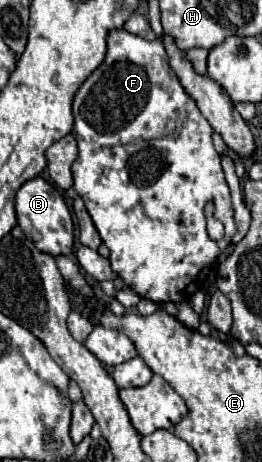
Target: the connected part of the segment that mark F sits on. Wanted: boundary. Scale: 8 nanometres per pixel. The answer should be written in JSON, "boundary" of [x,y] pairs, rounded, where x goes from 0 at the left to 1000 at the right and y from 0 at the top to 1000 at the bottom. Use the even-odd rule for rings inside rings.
{"boundary":[[[431,63],[408,80],[408,123],[401,132],[332,167],[332,175],[302,188],[294,206],[286,206],[286,219],[279,219],[279,253],[286,253],[286,271],[279,271],[279,297],[294,305],[294,318],[302,318],[302,335],[294,344],[279,348],[279,405],[286,413],[302,418],[302,426],[324,435],[324,448],[393,517],[393,526],[416,535],[424,552],[416,552],[416,565],[424,565],[424,582],[508,626],[523,630],[538,643],[553,647],[576,647],[576,652],[607,652],[607,656],[691,656],[698,647],[721,647],[744,630],[767,626],[767,613],[775,604],[798,595],[805,587],[805,574],[828,565],[836,548],[882,526],[882,513],[897,509],[905,491],[897,491],[897,478],[889,478],[889,444],[874,435],[874,405],[866,405],[866,392],[859,392],[859,379],[851,379],[851,366],[844,366],[844,340],[836,331],[821,327],[813,310],[805,310],[805,271],[798,262],[767,249],[760,232],[744,227],[744,219],[706,201],[706,193],[691,188],[676,162],[660,158],[653,141],[645,141],[645,128],[637,128],[637,110],[622,102],[622,93],[607,84],[592,89],[553,89],[508,71],[485,71],[477,63]],[[813,435],[821,444],[821,474],[836,474],[859,491],[859,504],[836,522],[805,522],[798,504],[790,504],[790,474],[782,474],[782,444]]]}

